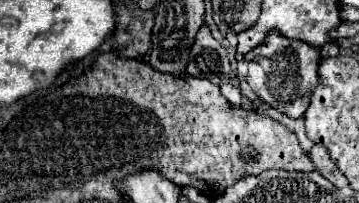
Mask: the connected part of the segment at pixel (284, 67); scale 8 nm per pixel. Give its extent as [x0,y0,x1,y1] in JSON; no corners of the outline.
[238,30,318,118]

